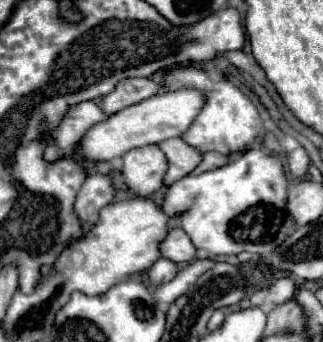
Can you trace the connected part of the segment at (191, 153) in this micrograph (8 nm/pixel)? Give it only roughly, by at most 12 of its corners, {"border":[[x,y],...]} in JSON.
{"border":[[180,137],[162,141],[164,185],[192,173],[204,157]]}

